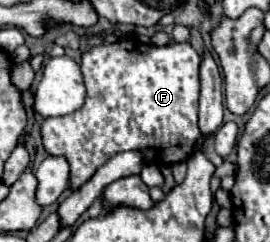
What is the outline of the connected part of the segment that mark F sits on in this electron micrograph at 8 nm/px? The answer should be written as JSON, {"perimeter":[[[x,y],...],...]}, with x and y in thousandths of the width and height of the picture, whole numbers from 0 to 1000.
{"perimeter":[[[463,157],[463,165],[441,165],[441,174],[419,174],[419,182],[396,182],[396,190],[352,190],[337,198],[330,215],[307,223],[307,248],[300,248],[300,298],[307,298],[307,331],[315,331],[315,355],[322,355],[322,397],[315,397],[315,430],[270,463],[270,471],[248,471],[248,479],[219,479],[219,488],[167,488],[159,512],[152,512],[152,570],[159,570],[159,603],[174,620],[174,636],[211,636],[211,645],[241,645],[256,686],[263,686],[263,777],[285,785],[315,744],[330,744],[352,702],[396,669],[411,645],[441,636],[441,628],[463,628],[463,620],[515,620],[537,653],[544,653],[544,678],[641,678],[656,661],[693,661],[715,620],[722,620],[722,579],[744,562],[744,537],[737,537],[737,488],[730,488],[730,463],[737,463],[737,223],[715,207],[715,190],[700,174],[678,174],[678,182],[619,182],[619,190],[567,190],[567,182],[522,182],[522,174],[500,174],[507,157]]]}

